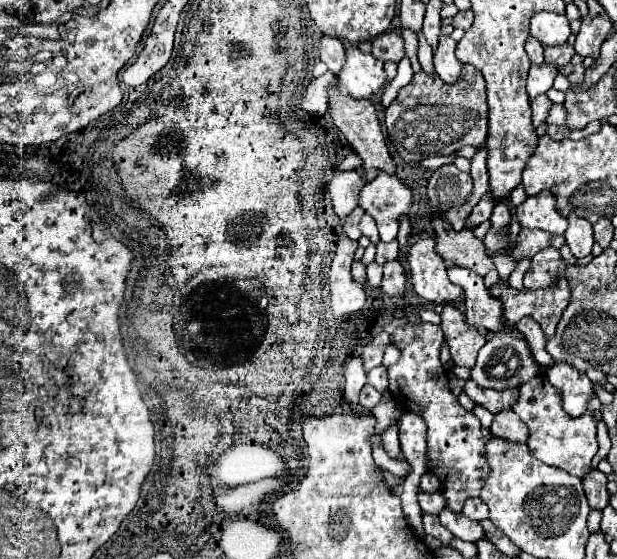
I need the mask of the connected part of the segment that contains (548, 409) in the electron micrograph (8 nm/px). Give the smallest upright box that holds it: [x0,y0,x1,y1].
[512,374,598,480]

